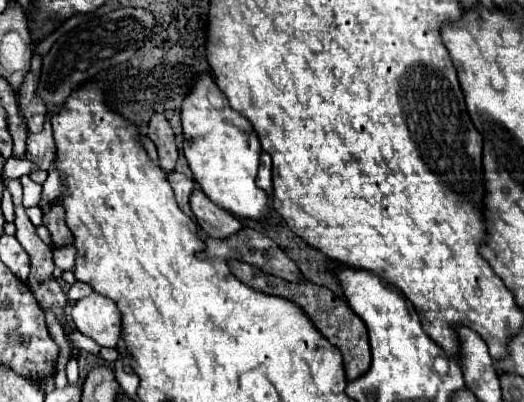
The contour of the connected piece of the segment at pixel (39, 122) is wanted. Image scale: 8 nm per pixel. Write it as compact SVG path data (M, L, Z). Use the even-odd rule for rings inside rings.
M35 56L33 58L33 68L25 76L25 82L23 82L21 92L19 92L19 106L21 106L21 112L27 120L29 132L41 132L43 124L45 124L45 116L47 116L47 108L41 102L41 98L37 96L39 70L41 70L41 58ZM37 60L39 60L39 66L37 66Z

